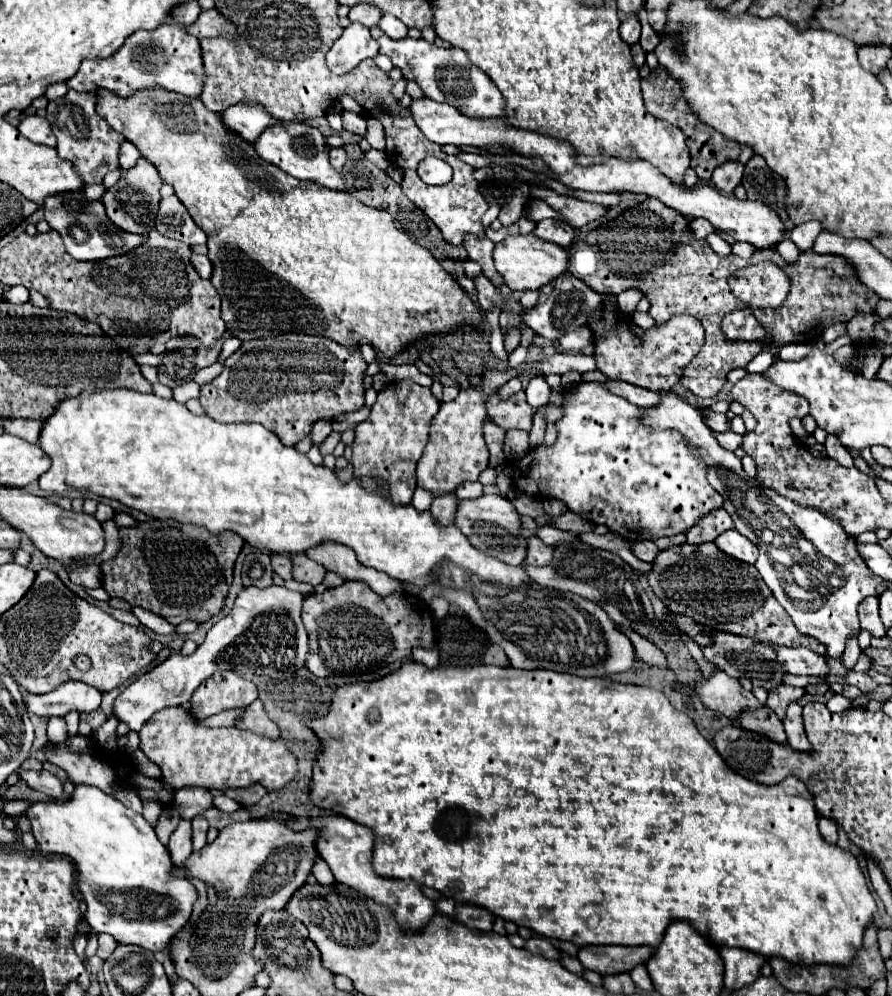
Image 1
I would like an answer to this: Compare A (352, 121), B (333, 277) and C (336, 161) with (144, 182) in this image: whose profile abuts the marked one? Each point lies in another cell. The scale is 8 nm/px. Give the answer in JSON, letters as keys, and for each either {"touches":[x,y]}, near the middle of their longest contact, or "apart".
{"A":"apart","B":{"touches":[153,166]},"C":"apart"}

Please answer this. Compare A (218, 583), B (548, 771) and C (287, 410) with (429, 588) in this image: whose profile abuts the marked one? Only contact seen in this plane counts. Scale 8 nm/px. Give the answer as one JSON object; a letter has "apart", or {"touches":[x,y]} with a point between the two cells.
{"A":{"touches":[202,526]},"B":{"touches":[560,672]},"C":{"touches":[252,422]}}

